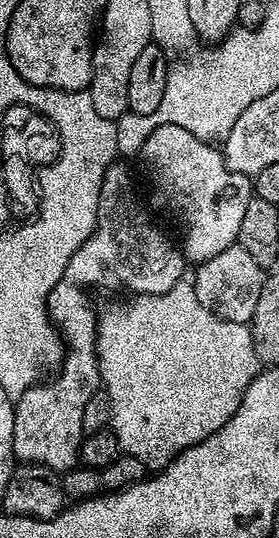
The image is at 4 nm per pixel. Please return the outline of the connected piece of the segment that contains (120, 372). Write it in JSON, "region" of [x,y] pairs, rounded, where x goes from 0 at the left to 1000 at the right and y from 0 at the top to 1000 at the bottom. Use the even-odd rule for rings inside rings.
{"region":[[[652,524],[631,528],[609,543],[588,543],[577,550],[480,548],[466,565],[434,565],[423,572],[391,572],[358,582],[348,597],[348,680],[362,688],[362,710],[369,727],[391,736],[398,755],[398,777],[391,786],[398,801],[419,816],[423,835],[452,848],[498,851],[498,859],[541,874],[573,874],[616,859],[634,842],[728,822],[756,807],[814,786],[842,770],[842,762],[864,753],[892,712],[918,703],[928,690],[928,671],[914,658],[907,623],[892,617],[892,602],[857,599],[814,599],[792,595],[767,580],[749,580],[728,561],[699,546],[688,526]]]}

